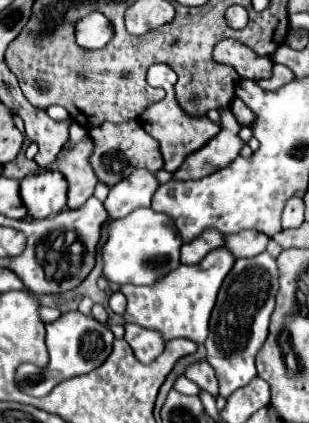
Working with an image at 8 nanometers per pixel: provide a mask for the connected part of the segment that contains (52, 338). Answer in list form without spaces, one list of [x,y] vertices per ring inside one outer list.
[[[65,312],[59,320],[47,324],[47,350],[51,356],[47,368],[51,368],[55,374],[59,372],[63,380],[87,374],[105,362],[105,358],[111,354],[113,340],[115,338],[105,324],[99,324],[81,312]]]

